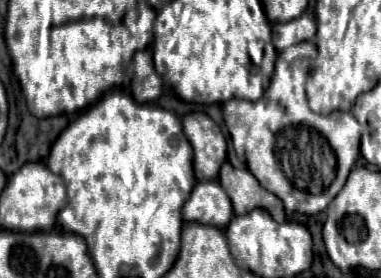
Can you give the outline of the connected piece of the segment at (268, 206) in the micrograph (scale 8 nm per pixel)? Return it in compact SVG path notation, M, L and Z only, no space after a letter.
M225 162L219 172L219 184L231 198L235 214L247 214L247 210L263 208L277 222L285 222L283 202L279 202L275 194L263 190L249 170L237 170L229 162Z

